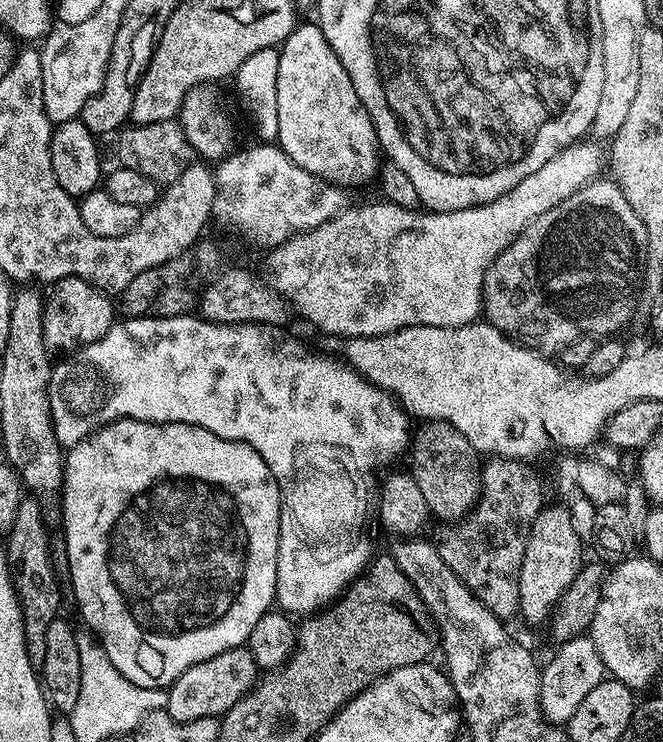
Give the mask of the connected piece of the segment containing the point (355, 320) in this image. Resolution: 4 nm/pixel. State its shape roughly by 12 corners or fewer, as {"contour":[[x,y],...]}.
{"contour":[[577,142],[489,204],[345,206],[267,253],[332,336],[461,328],[493,257],[601,175]]}

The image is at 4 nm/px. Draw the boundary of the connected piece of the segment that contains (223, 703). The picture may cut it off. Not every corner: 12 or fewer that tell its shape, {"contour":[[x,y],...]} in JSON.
{"contour":[[231,648],[168,688],[180,723],[220,718],[252,691],[256,660]]}

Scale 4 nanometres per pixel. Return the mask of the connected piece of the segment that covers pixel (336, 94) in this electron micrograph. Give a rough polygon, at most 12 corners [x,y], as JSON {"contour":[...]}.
{"contour":[[319,23],[279,45],[278,147],[341,190],[372,119]]}

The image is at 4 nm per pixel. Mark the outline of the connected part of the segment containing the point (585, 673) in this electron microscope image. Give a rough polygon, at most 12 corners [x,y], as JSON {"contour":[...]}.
{"contour":[[591,635],[540,668],[539,710],[564,726],[606,669]]}

